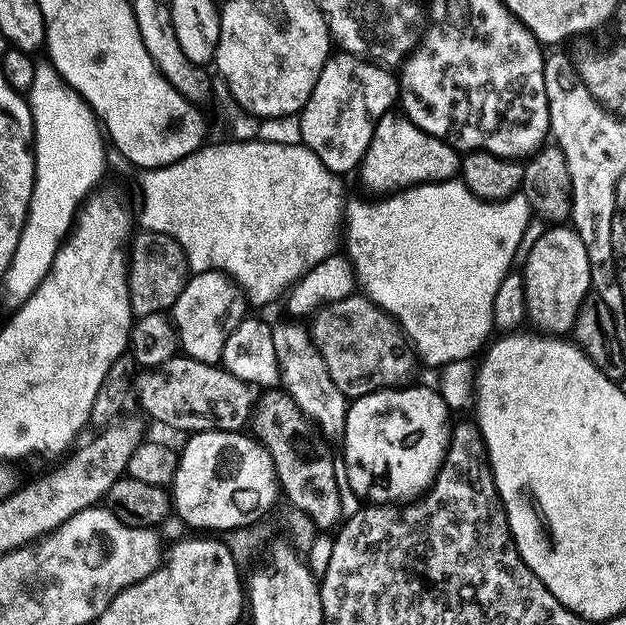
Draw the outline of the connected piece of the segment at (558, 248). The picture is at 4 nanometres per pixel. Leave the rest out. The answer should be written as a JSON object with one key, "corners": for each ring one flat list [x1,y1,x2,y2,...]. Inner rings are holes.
{"corners":[[576,228,546,229,525,257,525,315,534,330,545,335,565,335,572,330,578,307,591,291,589,247]]}

